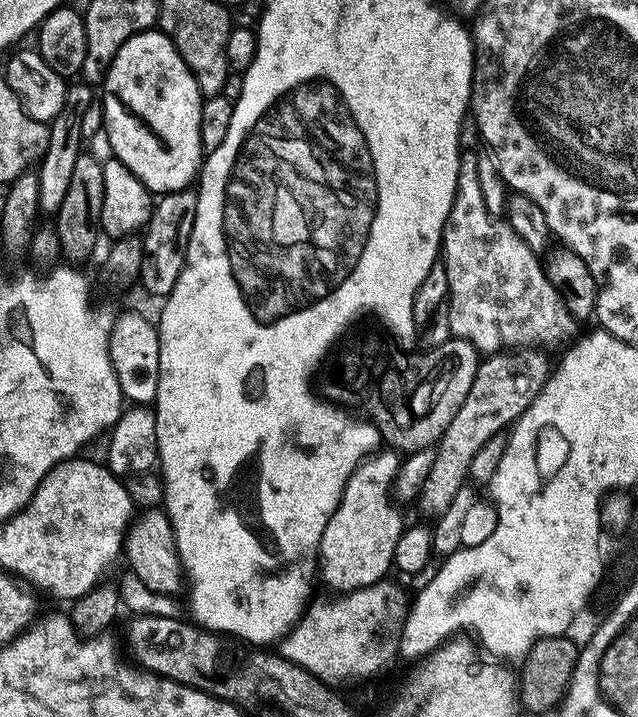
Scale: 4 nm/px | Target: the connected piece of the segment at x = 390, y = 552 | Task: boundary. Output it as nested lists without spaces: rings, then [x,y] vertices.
[[[377,451],[361,460],[354,474],[350,474],[342,498],[334,514],[330,514],[330,522],[326,522],[320,539],[322,580],[324,576],[325,582],[337,588],[335,591],[340,594],[377,584],[394,568],[394,545],[406,527],[406,521],[392,505],[394,498],[391,494],[392,483],[402,460],[395,451],[384,451]]]

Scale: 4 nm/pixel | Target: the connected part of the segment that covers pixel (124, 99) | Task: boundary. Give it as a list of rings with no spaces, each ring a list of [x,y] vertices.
[[[159,30],[139,32],[134,38],[122,42],[122,50],[114,54],[114,62],[110,62],[110,70],[104,75],[102,91],[103,131],[106,136],[108,132],[111,155],[121,160],[153,194],[177,192],[189,187],[202,167],[200,127],[205,97],[201,96],[194,74],[186,62],[182,62],[182,54],[178,54],[174,42]]]

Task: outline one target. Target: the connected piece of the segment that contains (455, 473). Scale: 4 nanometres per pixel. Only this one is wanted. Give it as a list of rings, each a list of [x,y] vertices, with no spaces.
[[[505,350],[481,359],[478,374],[474,374],[474,386],[470,386],[466,402],[462,402],[458,414],[454,414],[454,422],[446,426],[446,434],[442,434],[435,447],[433,466],[420,486],[418,505],[426,515],[438,518],[446,514],[450,502],[454,502],[454,494],[466,487],[474,454],[478,454],[490,438],[501,435],[509,425],[519,420],[534,402],[550,375],[550,363],[544,356],[547,355],[540,350]]]

